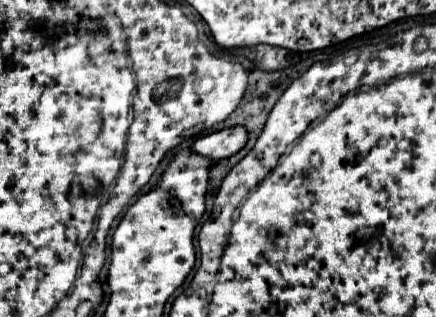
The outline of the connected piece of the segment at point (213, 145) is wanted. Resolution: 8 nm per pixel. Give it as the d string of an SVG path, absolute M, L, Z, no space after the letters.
M232 126L232 128L224 128L224 130L198 138L194 142L192 150L218 162L218 160L228 158L228 156L236 154L238 150L242 150L246 142L248 142L248 130L244 126Z

